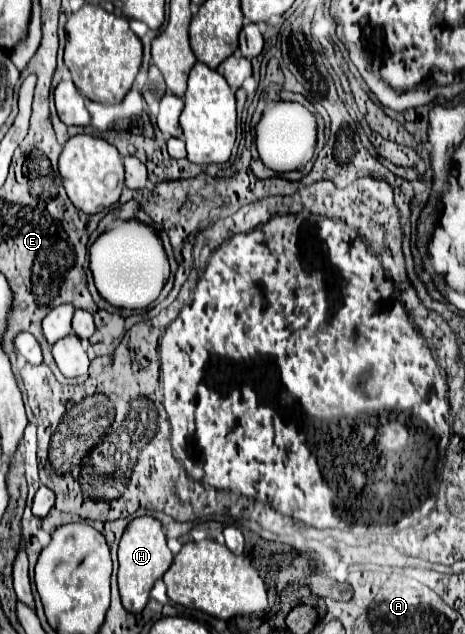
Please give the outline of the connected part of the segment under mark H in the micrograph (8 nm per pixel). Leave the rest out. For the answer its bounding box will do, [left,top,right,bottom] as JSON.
[118,516,172,614]

